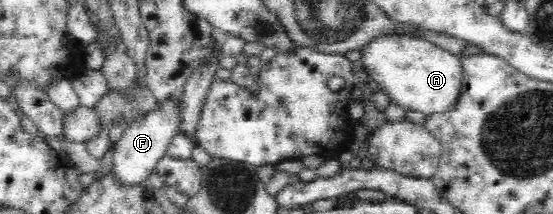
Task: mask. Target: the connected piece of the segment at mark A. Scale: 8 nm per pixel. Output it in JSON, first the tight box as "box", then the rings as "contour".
{"box":[360,35,465,116],"contour":[[[382,35],[371,40],[360,52],[363,74],[376,81],[382,92],[390,97],[390,101],[399,104],[406,109],[406,112],[420,112],[425,116],[430,116],[447,115],[456,110],[465,85],[463,61],[460,60],[460,54],[448,52],[412,35]]]}

